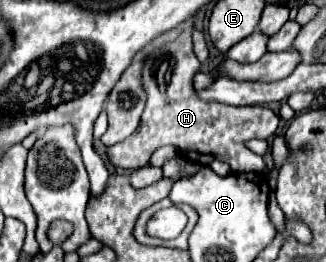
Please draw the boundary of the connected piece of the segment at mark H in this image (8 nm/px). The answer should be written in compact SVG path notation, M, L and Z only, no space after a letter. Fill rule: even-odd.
M184 26L184 28L174 32L174 38L162 36L162 46L148 48L148 52L144 56L144 64L142 64L142 76L140 76L144 92L148 96L146 108L142 114L142 122L136 128L134 136L130 136L124 142L118 142L118 144L108 148L110 162L118 168L134 170L134 168L148 164L148 160L156 148L160 148L164 144L172 144L184 156L188 156L188 160L198 162L198 164L210 164L212 160L222 160L222 162L232 166L232 172L266 174L266 164L262 160L262 156L250 152L244 146L244 142L252 140L252 138L270 138L276 132L280 118L268 106L260 106L260 104L236 108L236 106L226 106L226 104L218 104L218 102L204 102L198 98L196 90L192 88L192 76L194 76L194 72L198 72L200 62L194 54L194 48L192 48L192 30L194 30L194 26Z

